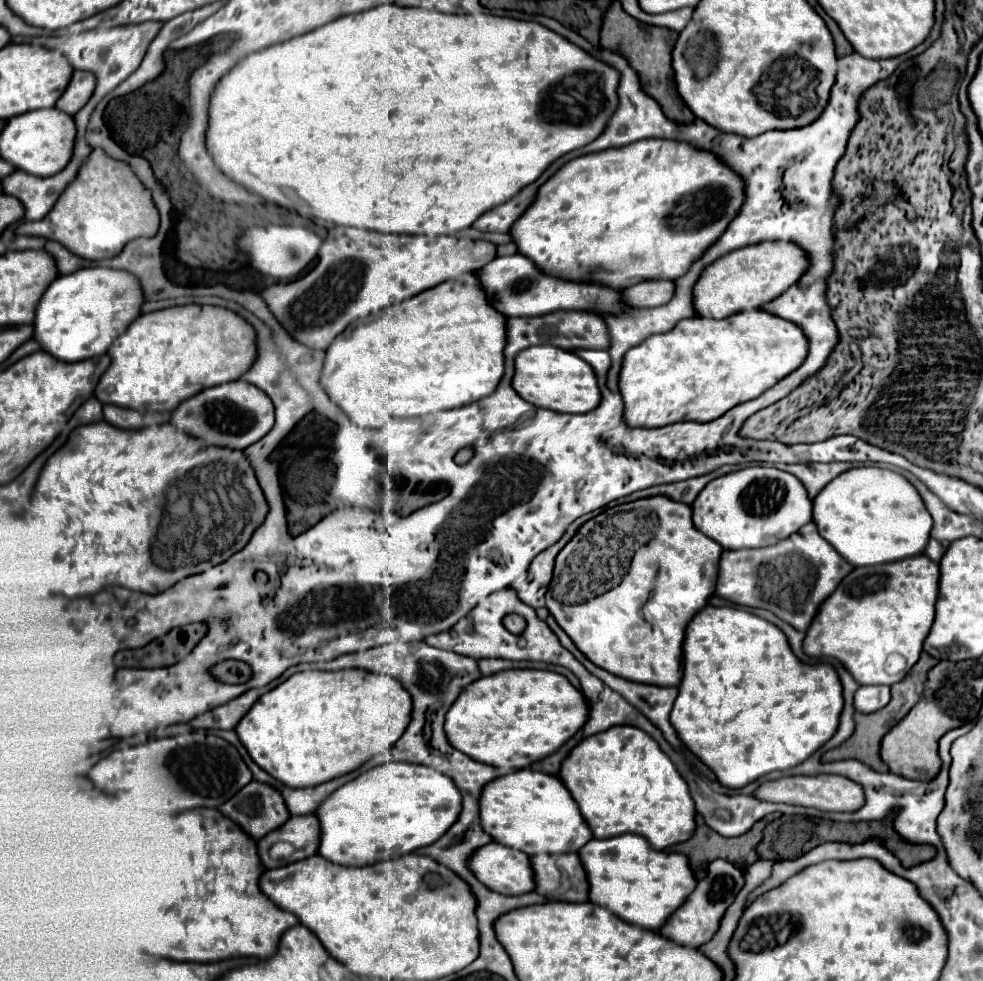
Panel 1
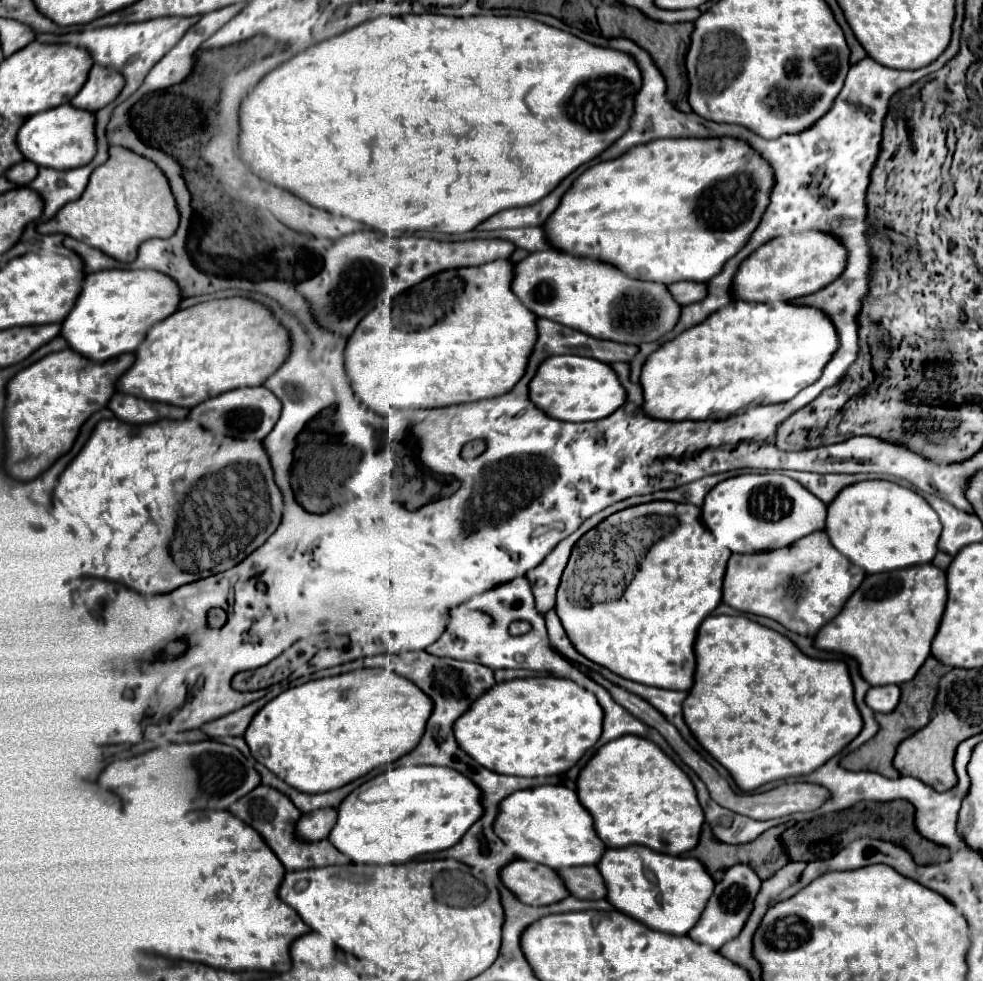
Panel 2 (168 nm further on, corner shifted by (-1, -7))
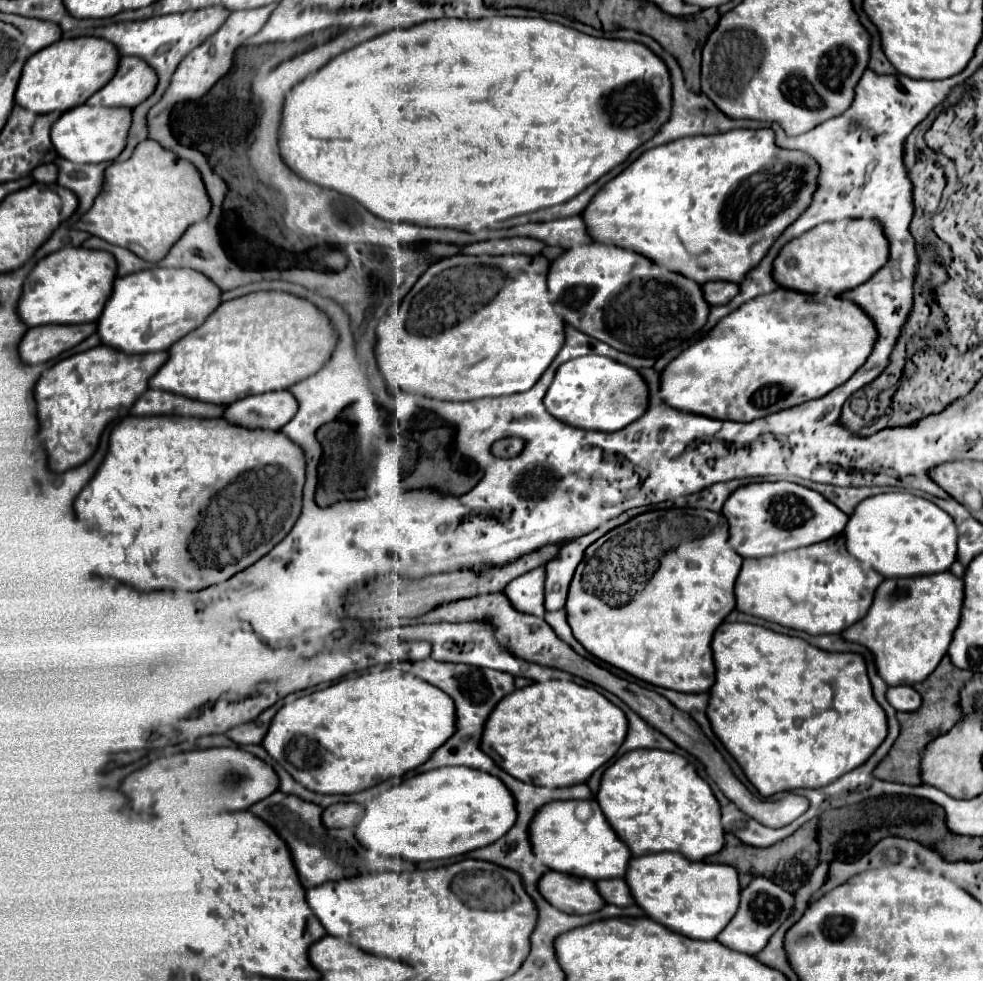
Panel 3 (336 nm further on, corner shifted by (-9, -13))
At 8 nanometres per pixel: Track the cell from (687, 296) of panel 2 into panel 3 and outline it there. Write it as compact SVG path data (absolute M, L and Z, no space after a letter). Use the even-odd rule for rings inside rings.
M709 281L703 285L703 293L709 305L725 305L739 293L739 285L731 281Z

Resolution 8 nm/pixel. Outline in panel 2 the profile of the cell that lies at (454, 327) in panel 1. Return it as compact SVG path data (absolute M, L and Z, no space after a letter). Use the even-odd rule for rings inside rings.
M509 259L471 269L449 269L407 291L407 321L405 315L393 319L393 307L375 307L365 319L361 319L345 347L345 373L359 403L385 417L389 409L437 409L491 399L511 391L517 379L521 379L525 363L533 351L537 317L509 291L509 277L513 277L513 263ZM427 311L431 311L431 315L443 311L445 315L443 319L435 319L431 327L413 321L413 317L419 319Z

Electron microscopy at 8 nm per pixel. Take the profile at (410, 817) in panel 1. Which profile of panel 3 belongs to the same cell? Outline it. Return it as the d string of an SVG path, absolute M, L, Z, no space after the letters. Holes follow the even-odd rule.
M441 767L419 773L367 803L361 821L355 825L355 837L369 851L419 863L491 845L515 821L515 797L499 777L469 767Z

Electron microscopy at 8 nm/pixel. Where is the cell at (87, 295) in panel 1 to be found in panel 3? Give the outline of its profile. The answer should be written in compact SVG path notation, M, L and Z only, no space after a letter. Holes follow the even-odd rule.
M153 267L145 271L137 271L125 277L115 279L113 293L105 305L105 311L101 313L97 321L97 333L101 337L101 343L115 347L123 353L151 353L151 351L167 351L173 343L183 339L187 333L195 331L199 325L205 323L205 319L221 305L221 289L203 273L183 267Z

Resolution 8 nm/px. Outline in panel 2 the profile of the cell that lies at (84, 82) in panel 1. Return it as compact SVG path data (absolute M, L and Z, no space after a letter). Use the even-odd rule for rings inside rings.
M91 67L87 83L71 99L71 105L93 113L109 105L117 97L117 91L121 91L121 75L117 71L109 71L107 67Z

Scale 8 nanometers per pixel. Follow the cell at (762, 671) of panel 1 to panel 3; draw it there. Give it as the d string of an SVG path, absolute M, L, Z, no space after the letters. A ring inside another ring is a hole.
M721 623L719 629L715 631L711 647L713 647L713 659L715 659L717 673L715 673L715 685L711 687L711 701L709 701L707 717L711 721L715 735L721 739L725 749L737 759L743 773L755 785L755 789L761 793L761 797L771 797L775 793L793 791L793 789L825 787L833 781L837 781L841 775L861 767L875 753L875 749L885 741L885 737L887 737L887 715L885 715L883 707L873 697L871 681L867 677L867 665L865 665L865 659L861 655L857 655L857 653L829 653L829 651L823 651L823 649L809 645L801 637L775 633L771 629L765 629L761 625L751 625L751 623Z

